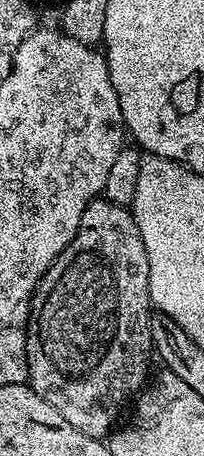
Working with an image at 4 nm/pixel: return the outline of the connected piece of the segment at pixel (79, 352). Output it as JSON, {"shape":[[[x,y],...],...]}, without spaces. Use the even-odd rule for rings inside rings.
{"shape":[[[104,198],[92,200],[87,210],[83,210],[75,238],[55,258],[33,292],[29,328],[25,331],[29,387],[51,402],[75,430],[88,436],[108,437],[118,423],[121,407],[129,399],[130,403],[150,379],[149,359],[155,356],[150,315],[147,250],[132,211],[124,204],[112,204]]]}

